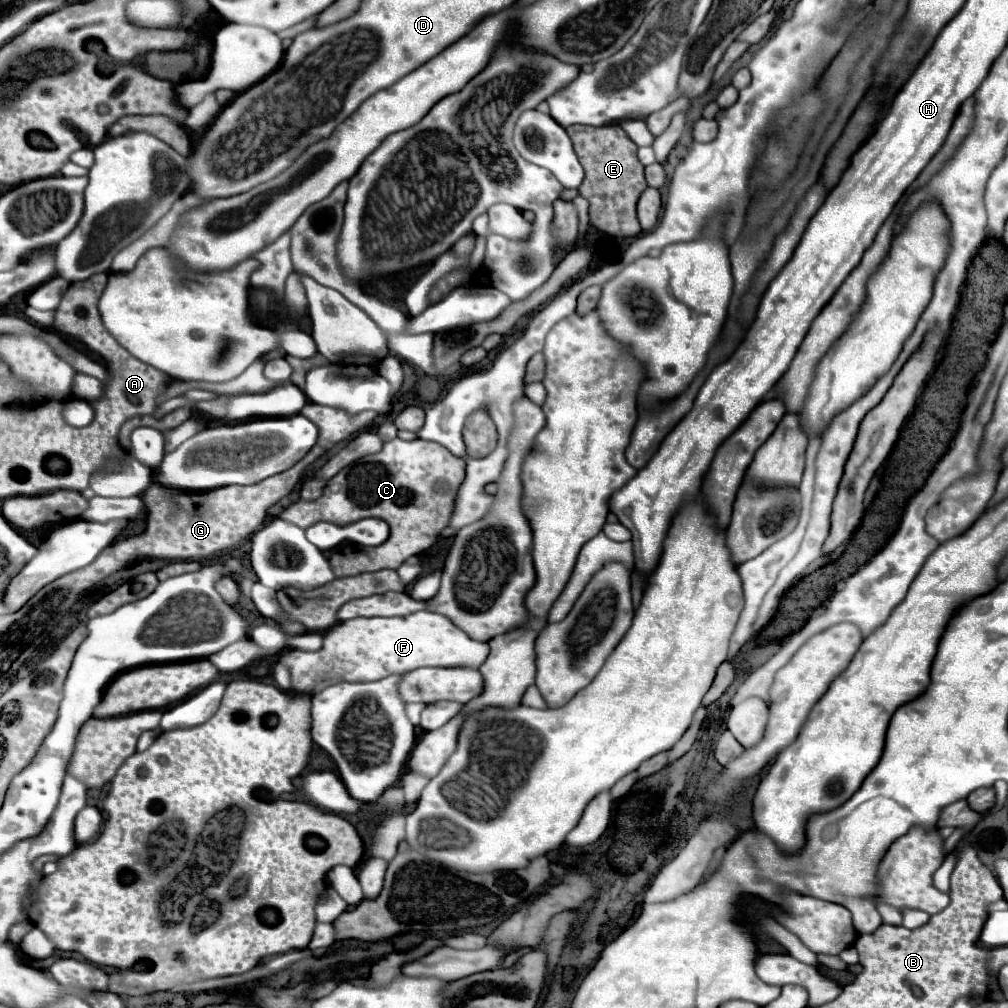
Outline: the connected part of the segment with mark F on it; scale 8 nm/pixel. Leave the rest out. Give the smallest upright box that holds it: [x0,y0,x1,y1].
[279,611,489,695]

